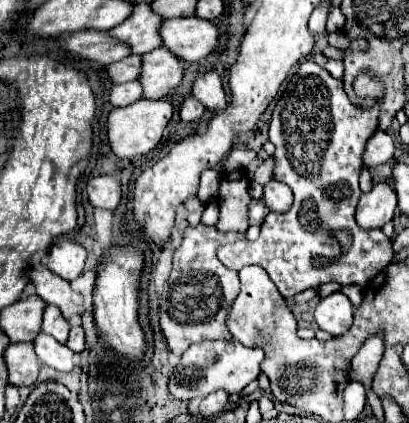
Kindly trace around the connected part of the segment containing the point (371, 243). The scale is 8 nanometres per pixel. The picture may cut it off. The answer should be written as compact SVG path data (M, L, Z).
M302 62L298 72L288 82L282 98L278 100L272 120L270 120L270 142L276 146L276 180L288 184L294 192L294 204L288 212L276 214L270 212L264 218L260 238L256 242L240 240L234 244L224 244L218 248L218 258L230 270L240 270L248 264L262 266L272 282L278 286L284 298L290 298L306 288L326 282L340 284L368 284L372 276L386 268L392 262L392 240L382 230L364 230L354 218L354 208L362 196L358 186L358 176L362 170L362 156L366 142L378 130L378 108L362 108L348 100L342 80L332 78L316 62Z

